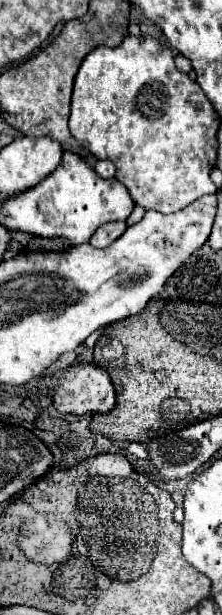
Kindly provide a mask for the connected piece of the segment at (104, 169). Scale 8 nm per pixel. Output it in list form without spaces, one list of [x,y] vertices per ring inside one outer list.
[[[97,161],[95,171],[97,171],[97,175],[103,177],[103,179],[113,179],[113,177],[115,177],[115,165],[113,165],[111,161]]]

